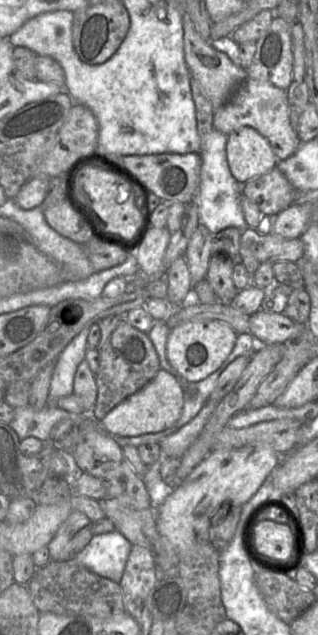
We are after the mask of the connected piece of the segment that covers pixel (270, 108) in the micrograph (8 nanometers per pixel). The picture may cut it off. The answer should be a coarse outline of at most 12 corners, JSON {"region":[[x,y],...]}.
{"region":[[247,78],[214,111],[225,135],[249,126],[278,161],[302,144],[286,90]]}

